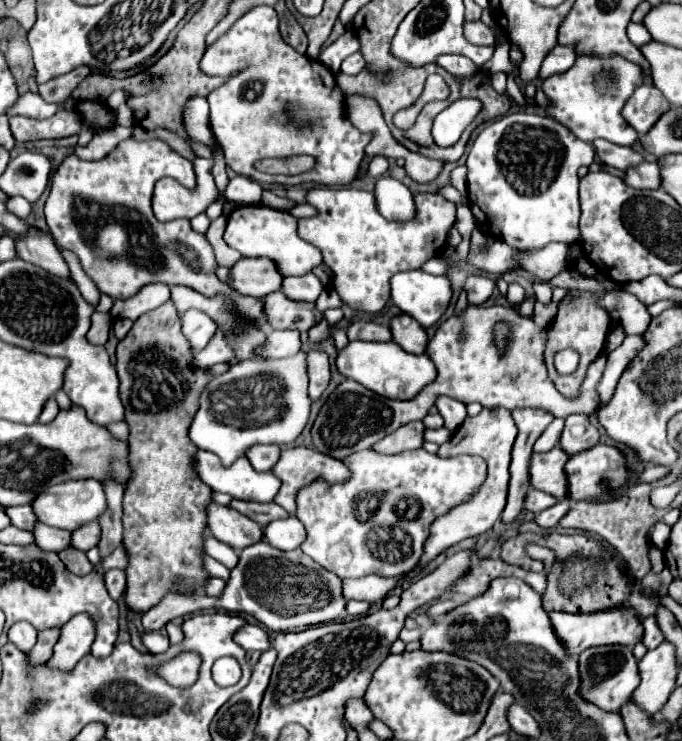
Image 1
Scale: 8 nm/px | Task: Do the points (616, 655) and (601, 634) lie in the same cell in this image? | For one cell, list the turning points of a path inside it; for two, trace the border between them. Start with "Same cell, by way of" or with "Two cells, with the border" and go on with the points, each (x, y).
Two cells, with the border (578, 659), (578, 657), (585, 650), (587, 650), (587, 648), (592, 648), (593, 646), (622, 644), (625, 646), (632, 647)

